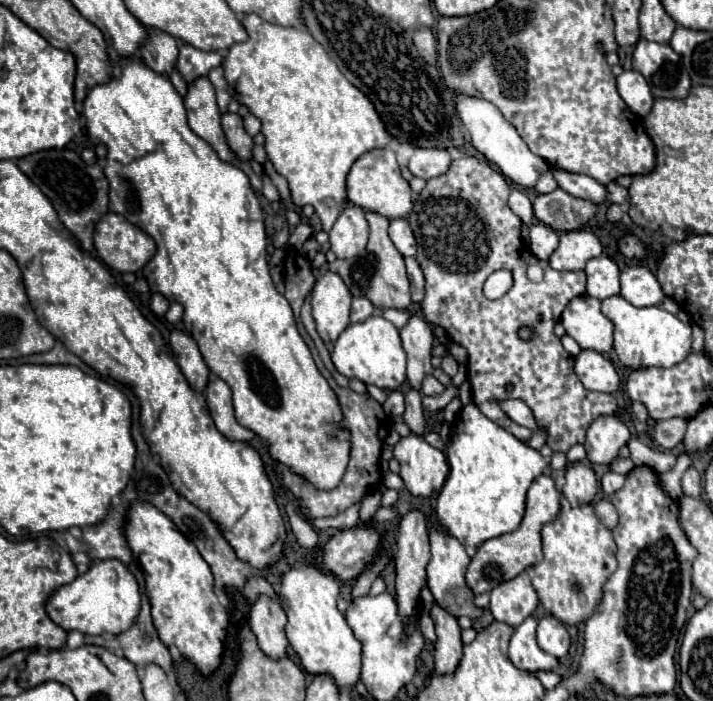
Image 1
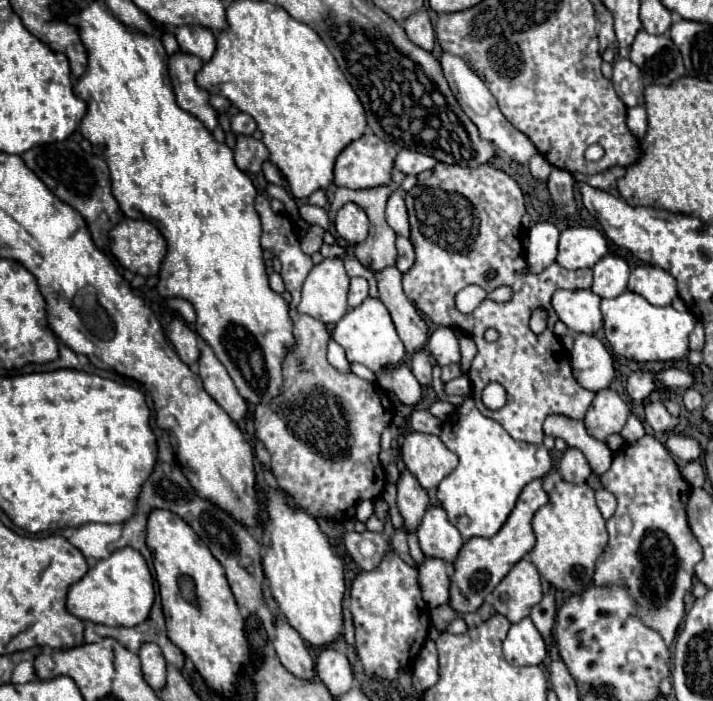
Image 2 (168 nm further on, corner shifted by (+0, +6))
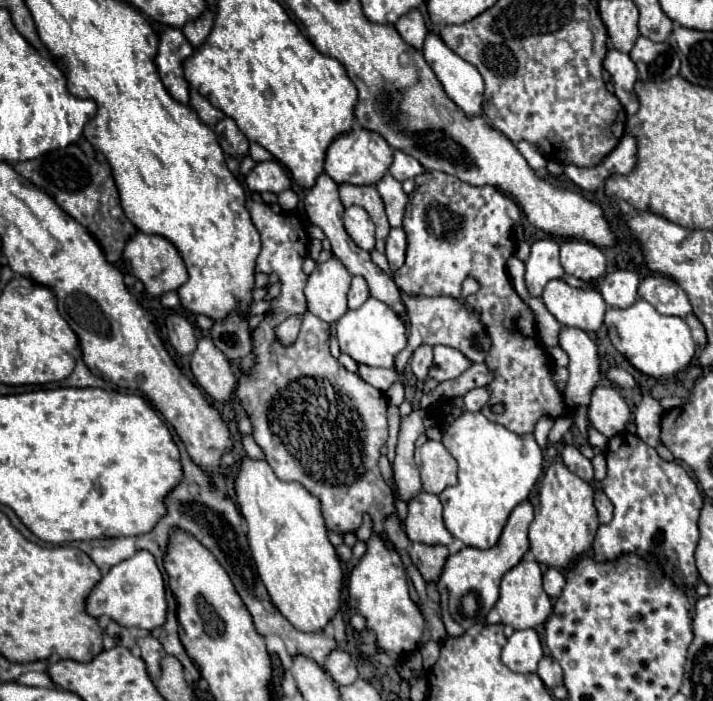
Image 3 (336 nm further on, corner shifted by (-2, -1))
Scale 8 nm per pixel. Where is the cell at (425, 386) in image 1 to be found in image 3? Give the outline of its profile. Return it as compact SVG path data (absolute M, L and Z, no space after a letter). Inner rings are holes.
M421 344L413 352L413 356L411 356L411 370L413 370L413 374L419 380L425 380L429 368L431 368L431 362L433 362L433 348L427 346L427 344Z

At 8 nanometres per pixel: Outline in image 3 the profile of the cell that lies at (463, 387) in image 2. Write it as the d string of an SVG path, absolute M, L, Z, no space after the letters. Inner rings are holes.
M475 388L463 396L463 406L467 410L481 410L485 406L485 402L489 400L489 396L491 394L487 388Z

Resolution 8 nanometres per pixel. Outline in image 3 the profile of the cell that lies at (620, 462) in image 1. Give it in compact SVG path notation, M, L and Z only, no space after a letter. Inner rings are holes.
M565 444L561 452L561 460L567 464L569 470L579 474L583 480L592 482L594 480L594 469L591 460L587 459L575 444Z

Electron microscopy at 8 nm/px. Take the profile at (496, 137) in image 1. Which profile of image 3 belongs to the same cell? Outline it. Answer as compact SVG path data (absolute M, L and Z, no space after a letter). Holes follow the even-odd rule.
M429 32L423 44L423 56L441 82L445 94L467 114L481 114L483 78L477 68L447 48L439 34Z

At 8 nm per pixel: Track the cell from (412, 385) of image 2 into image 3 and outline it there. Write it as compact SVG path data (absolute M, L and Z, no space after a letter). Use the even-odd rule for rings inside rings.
M359 364L359 370L357 374L371 386L375 386L377 390L385 392L397 378L405 380L403 376L397 376L395 370L389 370L389 368L371 368L371 366L365 366L365 364Z

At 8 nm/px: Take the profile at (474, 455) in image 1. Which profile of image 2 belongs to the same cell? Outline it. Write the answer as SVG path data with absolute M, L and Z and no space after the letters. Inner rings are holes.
M471 397L465 399L465 403L461 407L457 407L441 425L441 435L439 439L445 443L445 447L449 451L453 451L459 457L459 465L455 467L455 471L451 475L447 475L439 487L437 487L437 499L441 503L443 509L447 509L449 521L459 529L463 539L471 539L471 537L493 537L501 525L507 521L509 513L513 511L521 489L537 479L543 477L551 465L551 453L545 449L545 445L531 445L531 443L523 443L513 439L497 421L493 421L491 417L485 417L477 407L475 401Z

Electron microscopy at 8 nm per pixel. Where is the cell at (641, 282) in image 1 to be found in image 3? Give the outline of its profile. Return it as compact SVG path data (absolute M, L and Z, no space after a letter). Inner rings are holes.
M653 273L641 280L639 298L647 300L655 306L657 312L667 316L685 318L687 314L691 314L691 304L685 290L681 290L677 282L661 274Z

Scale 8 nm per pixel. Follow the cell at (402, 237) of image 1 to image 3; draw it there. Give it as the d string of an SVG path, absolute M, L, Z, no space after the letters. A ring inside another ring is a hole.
M385 174L375 184L375 188L377 188L377 192L383 198L389 224L395 226L395 228L399 228L403 224L403 212L405 212L405 204L407 204L407 194L403 192L401 182L395 180L391 174Z

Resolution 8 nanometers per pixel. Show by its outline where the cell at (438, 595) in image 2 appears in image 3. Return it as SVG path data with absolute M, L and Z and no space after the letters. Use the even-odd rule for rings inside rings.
M415 542L409 550L409 556L411 556L411 562L415 564L415 568L421 572L421 576L427 582L435 582L441 576L449 550L447 550L447 546L439 546L439 544L429 546L429 544Z

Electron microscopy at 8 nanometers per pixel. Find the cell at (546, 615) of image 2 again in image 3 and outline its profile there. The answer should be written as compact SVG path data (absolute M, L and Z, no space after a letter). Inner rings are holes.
M547 568L543 574L543 588L551 598L557 598L565 586L565 574L557 568Z

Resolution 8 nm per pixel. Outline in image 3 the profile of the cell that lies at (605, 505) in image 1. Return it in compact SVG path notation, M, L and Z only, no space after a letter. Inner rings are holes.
M597 492L597 494L595 494L595 508L597 508L597 514L599 514L599 522L601 522L601 524L611 522L613 504L611 504L611 500L609 500L603 492Z

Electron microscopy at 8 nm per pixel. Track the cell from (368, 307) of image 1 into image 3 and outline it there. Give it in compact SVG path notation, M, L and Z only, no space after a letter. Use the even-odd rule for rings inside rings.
M353 276L351 290L349 290L349 308L351 308L351 310L359 308L367 298L369 298L367 282L363 280L363 276Z

